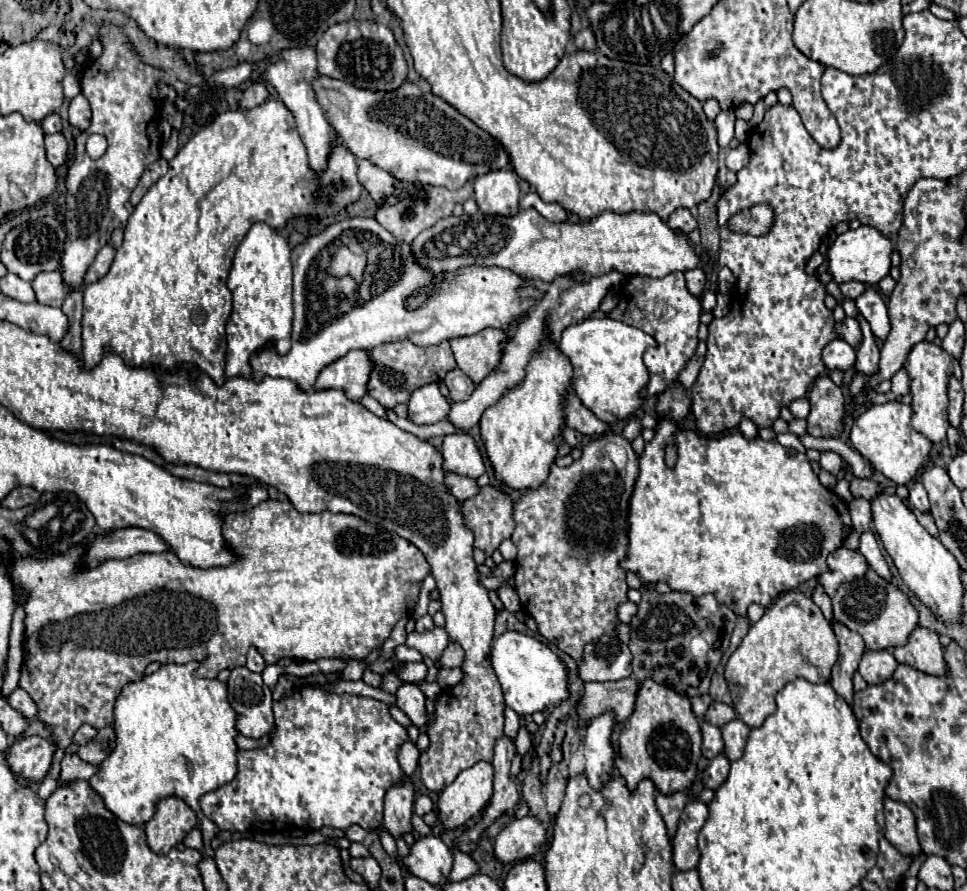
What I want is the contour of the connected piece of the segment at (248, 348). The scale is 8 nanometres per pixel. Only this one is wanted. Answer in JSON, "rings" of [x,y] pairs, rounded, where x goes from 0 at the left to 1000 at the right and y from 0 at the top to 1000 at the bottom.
{"rings":[[[265,250],[248,273],[236,309],[236,324],[240,327],[240,354],[234,365],[234,423],[261,423],[261,396],[281,389],[287,398],[300,392],[300,369],[303,348],[303,302],[300,277],[292,264],[273,250]]]}

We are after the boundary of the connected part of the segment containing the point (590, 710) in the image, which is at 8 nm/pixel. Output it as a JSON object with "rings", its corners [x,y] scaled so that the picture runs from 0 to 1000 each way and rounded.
{"rings":[[[649,760],[629,767],[604,767],[604,776],[596,791],[598,816],[606,818],[612,807],[633,800],[635,809],[647,809],[656,796],[660,764]]]}

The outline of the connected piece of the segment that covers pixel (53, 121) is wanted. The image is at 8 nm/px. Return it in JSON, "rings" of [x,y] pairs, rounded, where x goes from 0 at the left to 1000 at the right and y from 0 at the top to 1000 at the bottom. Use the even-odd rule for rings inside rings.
{"rings":[[[60,127],[50,129],[50,131],[43,136],[43,145],[46,145],[46,149],[60,149],[60,147],[64,145],[62,129],[60,129]]]}

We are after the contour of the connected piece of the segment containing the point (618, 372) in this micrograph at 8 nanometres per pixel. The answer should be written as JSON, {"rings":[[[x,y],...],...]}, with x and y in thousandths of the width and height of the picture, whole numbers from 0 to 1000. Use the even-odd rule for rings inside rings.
{"rings":[[[623,356],[606,358],[602,363],[585,367],[577,392],[589,403],[594,412],[592,437],[598,448],[620,473],[633,475],[654,468],[656,461],[664,455],[660,439],[670,430],[670,416],[664,407],[664,396],[668,394],[668,389],[674,387],[678,387],[678,383],[670,374],[641,360]]]}

